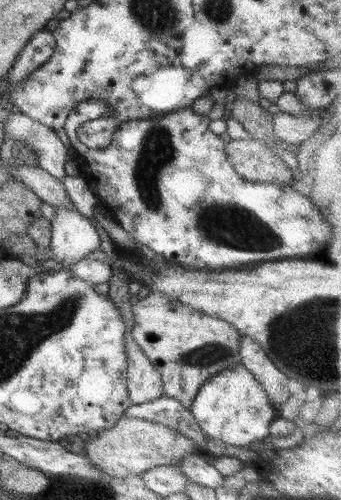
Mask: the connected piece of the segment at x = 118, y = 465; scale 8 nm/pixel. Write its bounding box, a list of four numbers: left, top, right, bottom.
[84,414,198,478]

